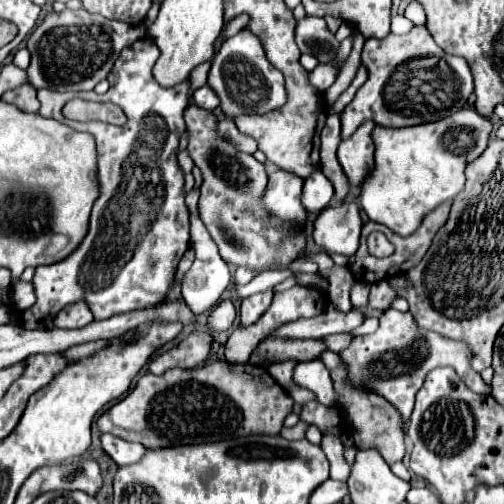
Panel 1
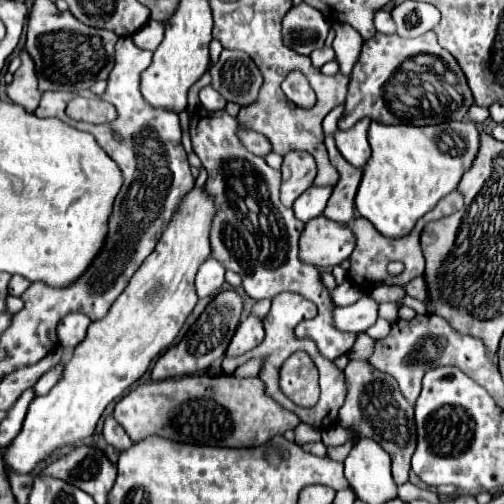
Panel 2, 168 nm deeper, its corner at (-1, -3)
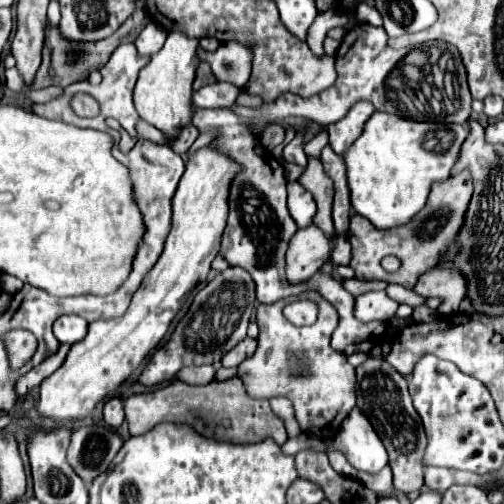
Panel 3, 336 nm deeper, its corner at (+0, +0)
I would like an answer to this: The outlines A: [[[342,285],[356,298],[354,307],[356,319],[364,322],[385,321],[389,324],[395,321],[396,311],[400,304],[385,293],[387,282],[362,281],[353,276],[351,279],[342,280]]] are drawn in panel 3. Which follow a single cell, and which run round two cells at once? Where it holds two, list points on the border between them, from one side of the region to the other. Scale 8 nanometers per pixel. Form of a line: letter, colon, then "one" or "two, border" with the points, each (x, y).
A: two, border (383, 290), (368, 290), (359, 294), (356, 298)

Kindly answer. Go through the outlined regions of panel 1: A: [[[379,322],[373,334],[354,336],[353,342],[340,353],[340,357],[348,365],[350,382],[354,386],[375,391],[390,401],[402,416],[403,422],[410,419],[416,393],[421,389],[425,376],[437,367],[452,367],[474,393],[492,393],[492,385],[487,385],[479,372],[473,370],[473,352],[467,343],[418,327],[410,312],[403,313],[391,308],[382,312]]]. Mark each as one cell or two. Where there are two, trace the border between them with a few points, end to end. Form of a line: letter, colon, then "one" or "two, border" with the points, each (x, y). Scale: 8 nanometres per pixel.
A: one

